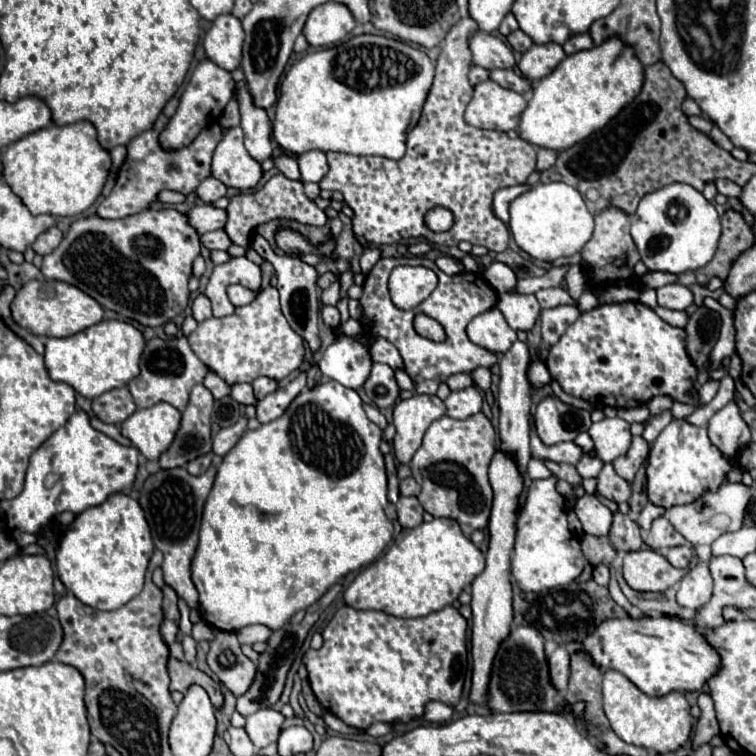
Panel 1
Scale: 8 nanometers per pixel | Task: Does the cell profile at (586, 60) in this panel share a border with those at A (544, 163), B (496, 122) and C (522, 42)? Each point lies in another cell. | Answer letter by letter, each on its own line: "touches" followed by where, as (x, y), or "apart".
A: touches (547, 148)
B: touches (521, 112)
C: apart

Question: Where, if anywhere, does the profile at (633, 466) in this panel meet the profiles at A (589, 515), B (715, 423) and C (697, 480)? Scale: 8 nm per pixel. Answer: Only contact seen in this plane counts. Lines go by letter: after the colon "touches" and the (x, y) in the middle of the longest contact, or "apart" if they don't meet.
A: apart
B: apart
C: touches (648, 452)

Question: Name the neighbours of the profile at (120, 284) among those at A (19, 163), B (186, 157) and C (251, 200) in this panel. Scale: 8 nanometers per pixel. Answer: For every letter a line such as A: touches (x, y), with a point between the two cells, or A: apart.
A: touches (79, 216)
B: touches (120, 218)
C: apart

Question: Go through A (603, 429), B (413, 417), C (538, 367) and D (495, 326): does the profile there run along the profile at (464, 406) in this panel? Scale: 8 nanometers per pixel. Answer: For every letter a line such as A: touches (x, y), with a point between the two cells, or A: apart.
A: apart
B: touches (444, 406)
C: apart
D: apart

